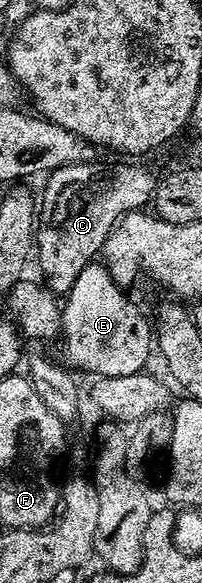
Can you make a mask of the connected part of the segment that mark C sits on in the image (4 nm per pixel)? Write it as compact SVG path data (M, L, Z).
M85 162L83 164L67 164L61 168L55 168L52 172L47 173L44 184L44 200L39 201L38 204L38 231L36 234L36 242L34 245L34 256L38 261L40 259L40 268L44 271L42 277L43 283L57 294L67 294L74 286L74 282L78 282L78 276L82 274L82 270L86 270L86 266L93 263L101 255L104 243L112 229L116 227L118 221L127 216L128 213L134 212L145 207L144 203L151 201L156 195L156 185L158 183L158 176L155 176L148 168L143 168L140 164L112 164L109 168L95 168L95 163Z

